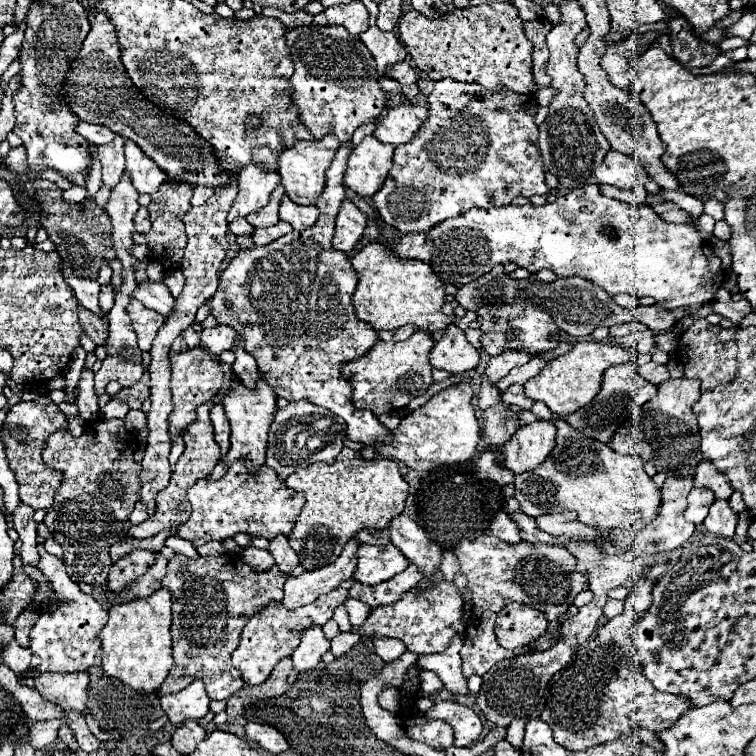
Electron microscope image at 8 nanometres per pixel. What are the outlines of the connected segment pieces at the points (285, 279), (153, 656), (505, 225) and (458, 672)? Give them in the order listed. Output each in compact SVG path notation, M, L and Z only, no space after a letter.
M342 142L330 168L326 170L326 186L324 192L320 194L320 200L316 202L320 210L318 222L308 230L290 232L288 236L282 236L268 246L254 246L250 252L240 252L222 272L218 292L212 298L212 316L218 320L218 324L226 324L234 328L240 336L244 336L246 350L260 348L260 352L250 354L256 358L258 370L262 372L264 378L270 380L274 392L278 392L280 398L286 398L288 402L306 400L310 404L328 408L330 412L346 420L350 440L362 442L364 446L374 446L376 442L390 444L392 432L372 412L356 410L352 406L350 386L346 380L340 378L340 366L346 364L348 360L366 354L378 340L376 330L372 330L370 324L364 324L356 318L352 294L358 284L358 276L350 264L348 254L336 252L330 244L340 202L346 198L342 176L346 172L350 150L352 150L350 142Z
M158 588L146 598L134 598L124 604L114 604L108 624L100 630L102 670L106 676L122 680L138 692L156 692L172 668L172 640L170 640L170 606L172 594Z
M586 184L576 188L564 196L558 196L556 202L546 206L502 206L502 208L472 208L452 220L444 220L430 228L428 232L412 232L398 234L396 228L386 226L378 216L378 230L392 230L394 238L384 238L378 234L376 242L386 244L398 258L416 258L432 266L432 270L440 276L444 284L462 286L484 272L492 270L496 264L514 262L518 266L526 266L530 272L538 272L540 268L548 268L558 276L582 276L592 280L596 286L604 288L608 294L632 294L636 298L650 296L660 306L668 310L676 310L678 306L686 308L685 317L692 316L704 304L708 304L718 288L722 286L724 272L722 262L696 234L694 224L670 224L664 222L652 206L630 206L626 202L618 202L614 198L606 198L600 194L596 184Z
M458 634L456 638L452 638L450 646L444 652L436 652L436 654L418 654L418 666L432 670L440 676L440 680L444 682L444 686L454 692L454 694L466 694L468 686L466 686L466 678L462 676L462 660L460 660L460 648L464 644L462 634Z

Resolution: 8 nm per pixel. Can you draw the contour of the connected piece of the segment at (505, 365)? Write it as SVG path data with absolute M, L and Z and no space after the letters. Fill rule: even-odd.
M504 352L504 354L500 354L488 362L484 378L488 378L492 386L496 386L496 382L500 382L514 366L522 366L530 358L532 356L528 352Z

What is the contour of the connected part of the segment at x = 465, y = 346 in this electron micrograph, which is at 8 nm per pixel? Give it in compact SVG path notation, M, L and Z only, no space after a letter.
M448 324L444 336L432 346L430 364L450 374L464 374L476 368L480 362L478 350L466 340L464 330L456 324Z

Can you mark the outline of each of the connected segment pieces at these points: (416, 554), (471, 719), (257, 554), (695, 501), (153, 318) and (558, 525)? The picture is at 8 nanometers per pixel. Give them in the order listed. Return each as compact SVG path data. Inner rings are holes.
M400 514L390 522L392 544L422 572L424 580L432 580L440 570L440 546L430 542L426 532L408 516Z
M454 700L436 702L426 714L430 718L444 720L454 728L453 745L456 747L471 746L483 731L482 720L476 716L476 712Z
M246 548L242 552L242 560L254 570L254 572L268 572L276 562L272 560L272 554L268 550L260 550L260 548Z
M694 488L688 494L688 506L686 506L686 512L684 512L686 520L690 520L694 524L702 524L712 502L714 502L714 494L710 490Z
M132 300L130 302L128 314L130 314L132 326L134 326L136 334L138 334L138 348L144 350L144 352L148 352L152 348L152 340L156 338L156 332L164 324L164 316L160 316L154 310L148 310L138 300Z
M574 512L538 516L536 526L542 532L548 532L552 536L570 536L576 540L600 540L600 532L596 528L590 528L590 526L578 522Z

